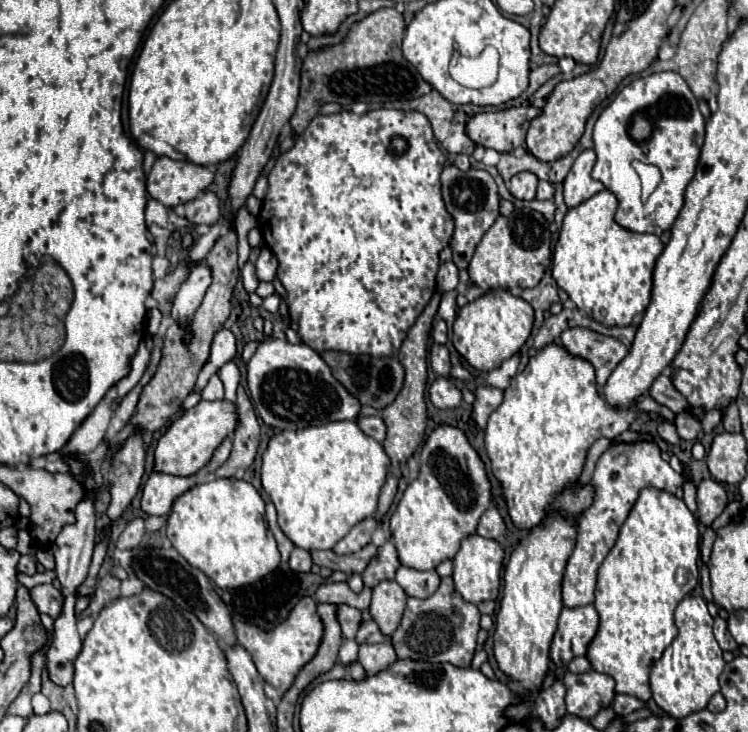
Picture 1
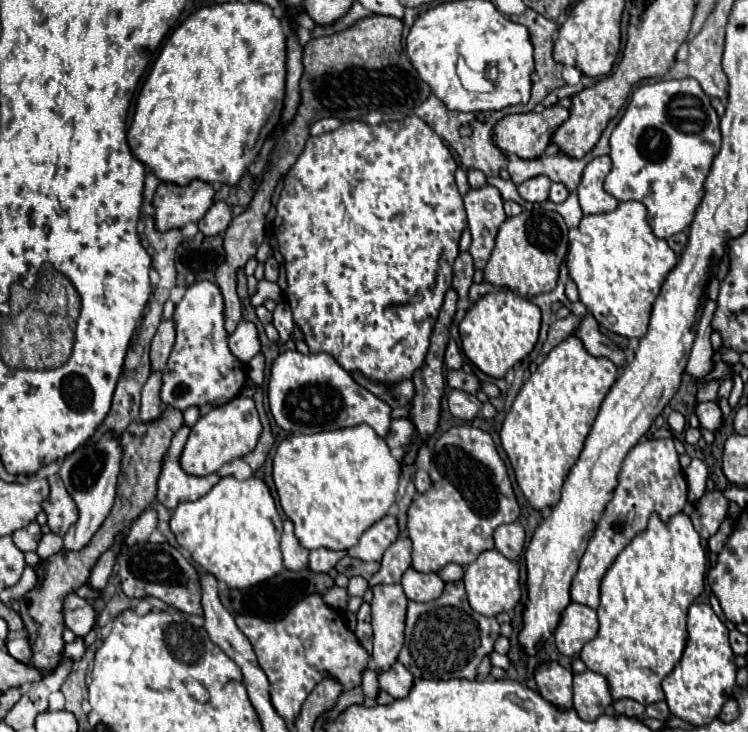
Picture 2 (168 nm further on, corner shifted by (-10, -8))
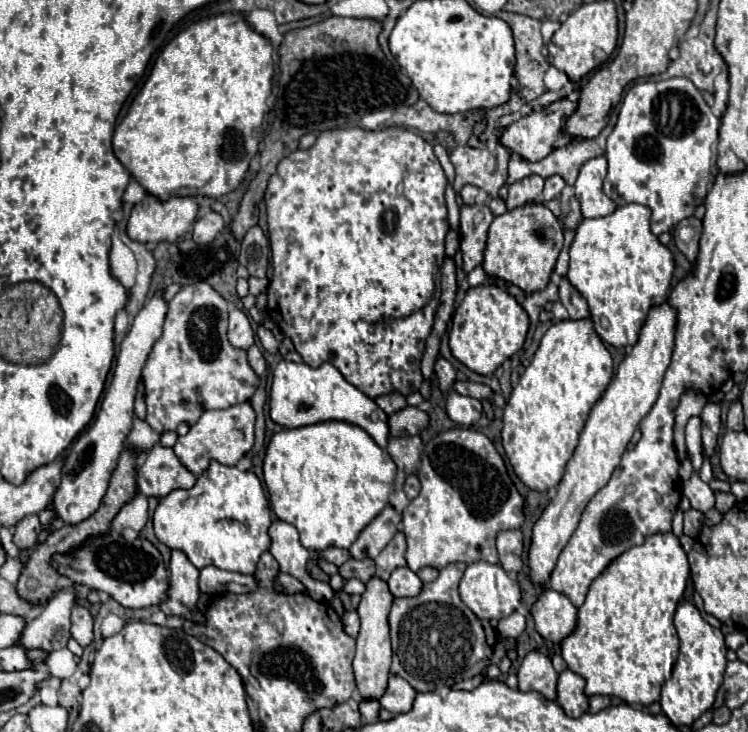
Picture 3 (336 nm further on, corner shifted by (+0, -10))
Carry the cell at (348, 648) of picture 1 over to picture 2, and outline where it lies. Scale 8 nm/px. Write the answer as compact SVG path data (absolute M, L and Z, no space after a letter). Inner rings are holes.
M366 668L364 674L362 674L362 690L364 690L364 696L366 698L372 698L372 700L376 700L378 692L380 692L378 674L372 668Z

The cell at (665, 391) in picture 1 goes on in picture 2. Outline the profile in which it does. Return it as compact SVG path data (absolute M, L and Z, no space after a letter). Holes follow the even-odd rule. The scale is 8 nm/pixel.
M702 402L696 406L696 416L702 424L702 428L712 430L712 432L720 432L722 428L722 410L716 402Z

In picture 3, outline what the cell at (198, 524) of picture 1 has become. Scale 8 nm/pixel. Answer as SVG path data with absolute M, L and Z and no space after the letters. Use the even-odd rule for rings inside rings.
M212 462L190 490L174 490L154 512L154 532L172 550L182 550L198 568L216 566L228 572L254 574L260 556L270 548L270 505L254 472Z

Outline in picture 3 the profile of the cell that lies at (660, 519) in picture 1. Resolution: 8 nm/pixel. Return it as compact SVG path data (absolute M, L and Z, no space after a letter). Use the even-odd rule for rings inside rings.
M652 534L640 546L632 546L606 566L590 584L586 602L578 610L578 628L562 642L562 658L568 668L586 678L586 696L618 696L626 704L650 706L658 702L664 680L670 678L678 656L678 634L674 626L676 606L690 578L688 556L680 540L672 534Z

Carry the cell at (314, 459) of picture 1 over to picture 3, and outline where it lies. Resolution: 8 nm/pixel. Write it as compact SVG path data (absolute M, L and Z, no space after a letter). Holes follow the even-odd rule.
M322 422L322 424L312 424L312 426L304 426L304 428L296 428L296 430L282 430L278 434L272 436L268 448L266 448L266 458L264 458L264 482L266 482L266 488L270 492L270 504L272 504L272 510L274 514L296 526L296 530L300 532L300 542L304 548L310 548L310 550L324 550L328 546L338 546L338 548L350 548L350 544L358 538L358 534L362 532L362 528L374 520L382 510L384 506L388 504L388 496L394 492L394 476L396 476L396 464L392 462L390 454L386 450L382 450L374 438L364 432L362 428L354 426L354 424L348 424L348 422Z

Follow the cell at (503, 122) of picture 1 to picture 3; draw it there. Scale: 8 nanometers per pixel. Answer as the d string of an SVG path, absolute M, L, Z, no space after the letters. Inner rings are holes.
M558 100L558 102L552 102L550 106L546 108L536 108L532 110L530 114L522 116L520 120L512 122L510 126L506 126L500 134L500 144L504 148L508 148L510 152L522 156L524 160L530 160L530 162L536 162L536 160L542 160L544 156L548 156L552 152L552 144L556 138L562 136L562 126L566 122L566 118L576 110L576 102L570 102L570 100Z

